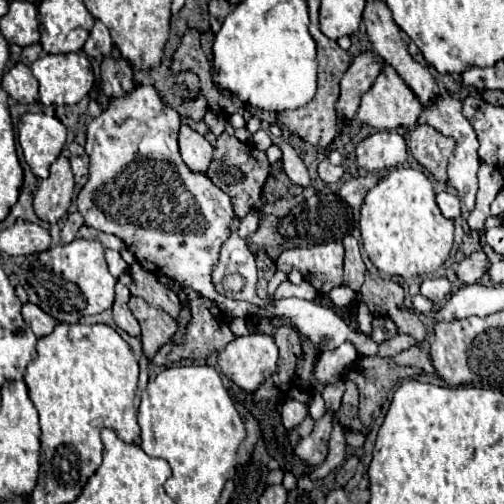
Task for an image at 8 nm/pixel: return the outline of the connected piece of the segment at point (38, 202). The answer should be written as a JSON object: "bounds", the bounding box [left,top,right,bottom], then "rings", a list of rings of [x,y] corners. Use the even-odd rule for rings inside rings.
{"bounds":[34,155,74,223],"rings":[[[60,155],[50,167],[50,177],[38,185],[38,191],[34,195],[34,211],[42,221],[58,223],[66,215],[72,195],[74,175],[70,161],[68,157]]]}

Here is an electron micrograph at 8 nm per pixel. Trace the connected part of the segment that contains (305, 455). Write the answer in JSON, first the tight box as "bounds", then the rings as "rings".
{"bounds":[294,413,334,467],"rings":[[[326,413],[322,419],[316,421],[314,431],[308,437],[298,441],[298,445],[294,447],[294,453],[310,467],[322,465],[328,455],[328,439],[330,439],[332,427],[334,427],[334,419],[330,413]]]}

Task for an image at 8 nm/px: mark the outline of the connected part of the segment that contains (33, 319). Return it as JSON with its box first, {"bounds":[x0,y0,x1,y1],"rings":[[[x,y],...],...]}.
{"bounds":[22,301,56,337],"rings":[[[30,301],[22,305],[22,317],[24,317],[24,321],[30,325],[30,329],[34,331],[36,337],[48,335],[48,333],[54,329],[54,325],[56,325],[56,319],[54,319],[52,315],[44,313],[38,305],[34,305],[34,303],[30,303]]]}

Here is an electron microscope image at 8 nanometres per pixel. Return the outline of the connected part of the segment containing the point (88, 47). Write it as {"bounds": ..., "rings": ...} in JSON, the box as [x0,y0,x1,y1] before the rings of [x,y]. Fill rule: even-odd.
{"bounds":[82,21,112,57],"rings":[[[96,21],[96,25],[90,31],[88,41],[84,43],[82,51],[90,57],[104,57],[112,51],[112,39],[108,33],[108,27],[102,21]]]}

